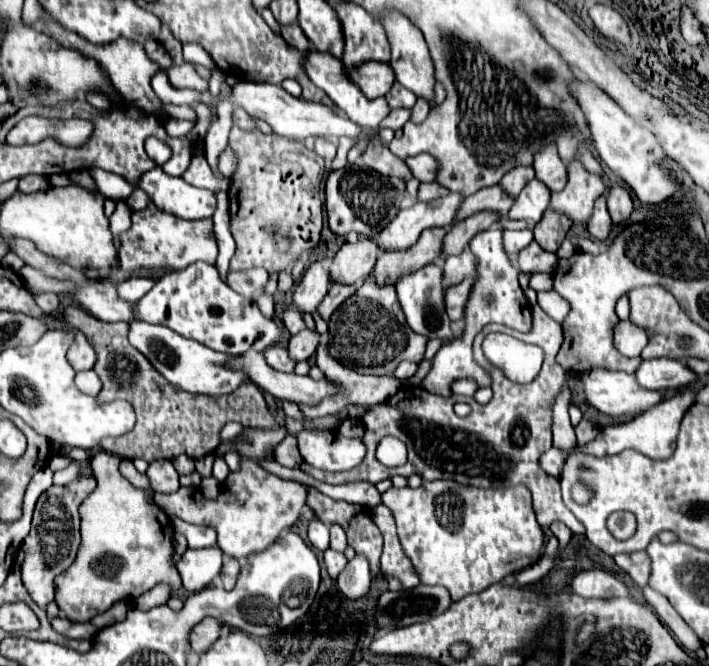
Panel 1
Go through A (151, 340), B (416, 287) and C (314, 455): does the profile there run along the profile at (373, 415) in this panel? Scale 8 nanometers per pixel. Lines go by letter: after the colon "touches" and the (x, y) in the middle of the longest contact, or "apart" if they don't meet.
A: apart
B: apart
C: touches (346, 470)

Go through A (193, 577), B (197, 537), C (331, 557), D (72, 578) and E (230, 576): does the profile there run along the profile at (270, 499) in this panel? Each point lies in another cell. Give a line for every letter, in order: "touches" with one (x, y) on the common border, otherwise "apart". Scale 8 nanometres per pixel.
A: touches (221, 550)
B: touches (201, 524)
C: apart
D: touches (160, 508)
E: touches (233, 558)

